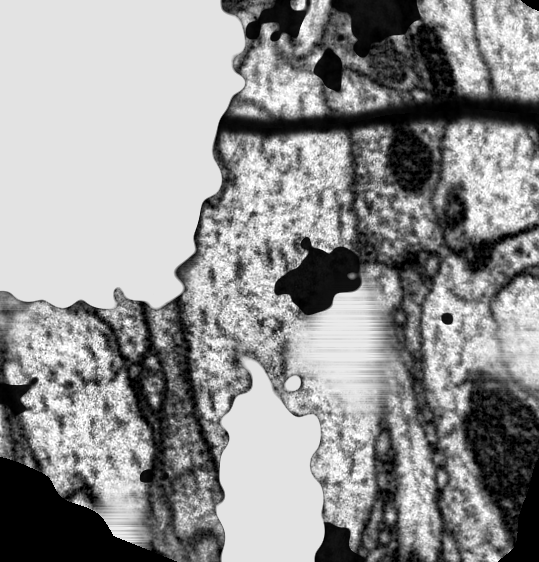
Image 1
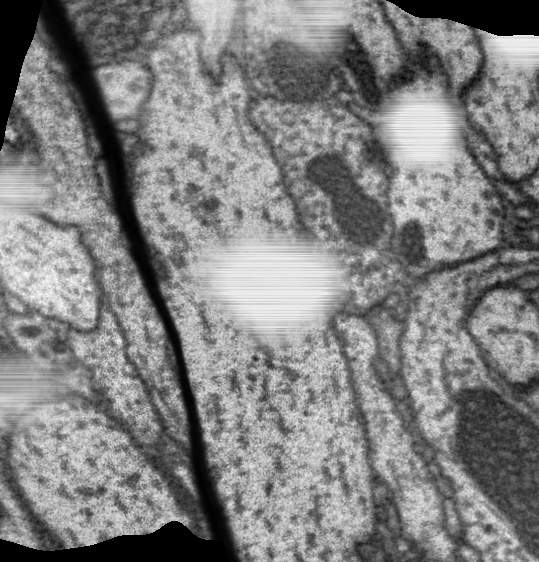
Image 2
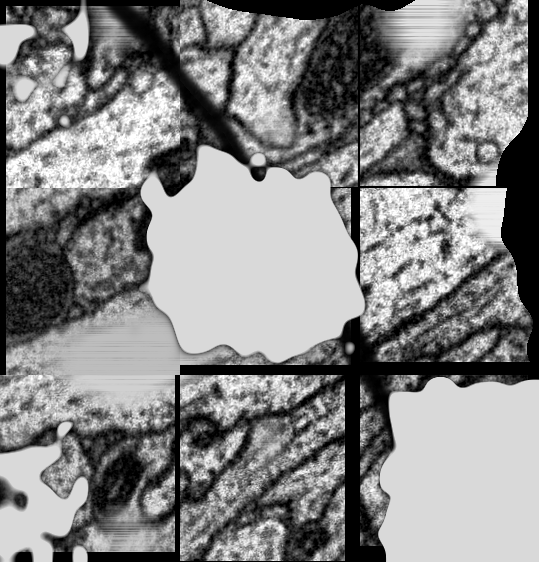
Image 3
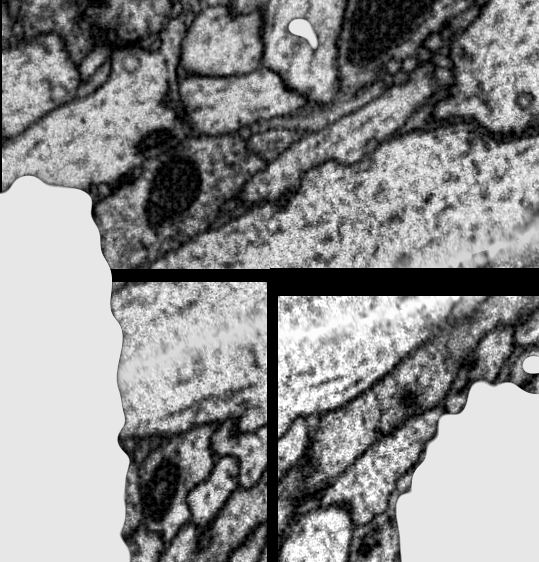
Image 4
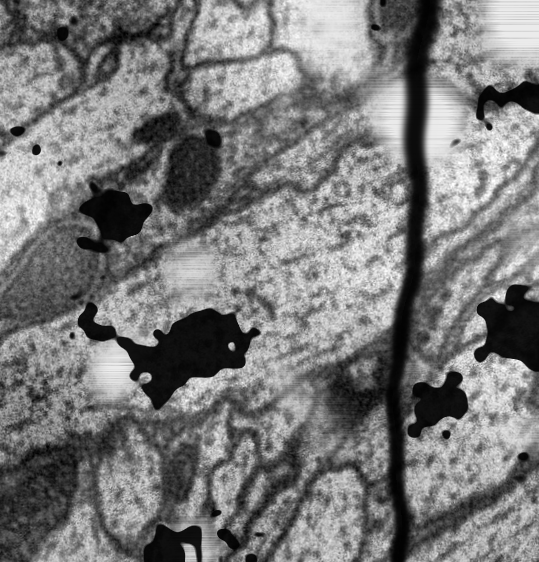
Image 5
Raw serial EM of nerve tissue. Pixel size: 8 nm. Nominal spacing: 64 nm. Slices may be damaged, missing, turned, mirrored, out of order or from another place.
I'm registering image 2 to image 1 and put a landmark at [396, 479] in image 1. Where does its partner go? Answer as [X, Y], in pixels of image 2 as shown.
[401, 513]

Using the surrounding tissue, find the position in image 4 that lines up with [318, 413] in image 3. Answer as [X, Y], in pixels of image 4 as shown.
[372, 408]

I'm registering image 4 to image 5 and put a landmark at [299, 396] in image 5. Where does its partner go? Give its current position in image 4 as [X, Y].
[290, 442]

